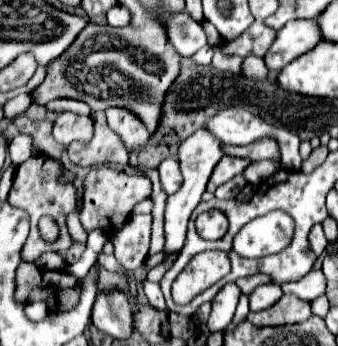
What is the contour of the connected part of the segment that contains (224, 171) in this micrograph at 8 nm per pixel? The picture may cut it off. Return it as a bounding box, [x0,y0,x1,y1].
[208,155,250,193]

